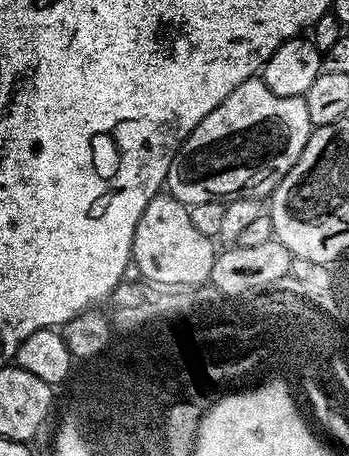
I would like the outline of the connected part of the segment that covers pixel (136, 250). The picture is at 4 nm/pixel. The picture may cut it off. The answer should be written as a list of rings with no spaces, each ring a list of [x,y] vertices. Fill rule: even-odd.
[[[159,194],[147,202],[139,226],[135,226],[131,260],[138,264],[142,277],[152,285],[166,289],[192,289],[204,284],[211,274],[215,259],[214,241],[207,234],[199,234],[191,223],[189,208],[173,196]]]

